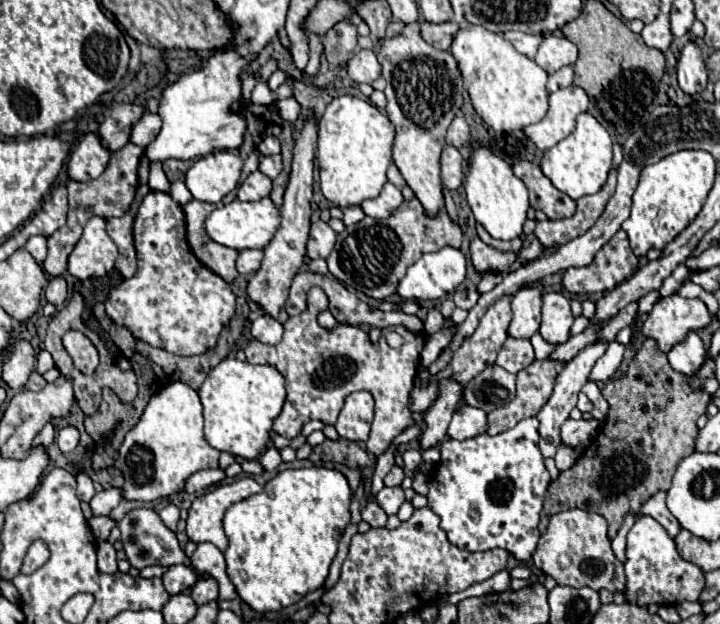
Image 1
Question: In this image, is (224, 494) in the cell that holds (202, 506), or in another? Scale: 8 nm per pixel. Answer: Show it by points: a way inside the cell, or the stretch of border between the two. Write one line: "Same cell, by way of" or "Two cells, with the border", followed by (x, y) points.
Same cell, by way of (208, 510), (212, 498)

